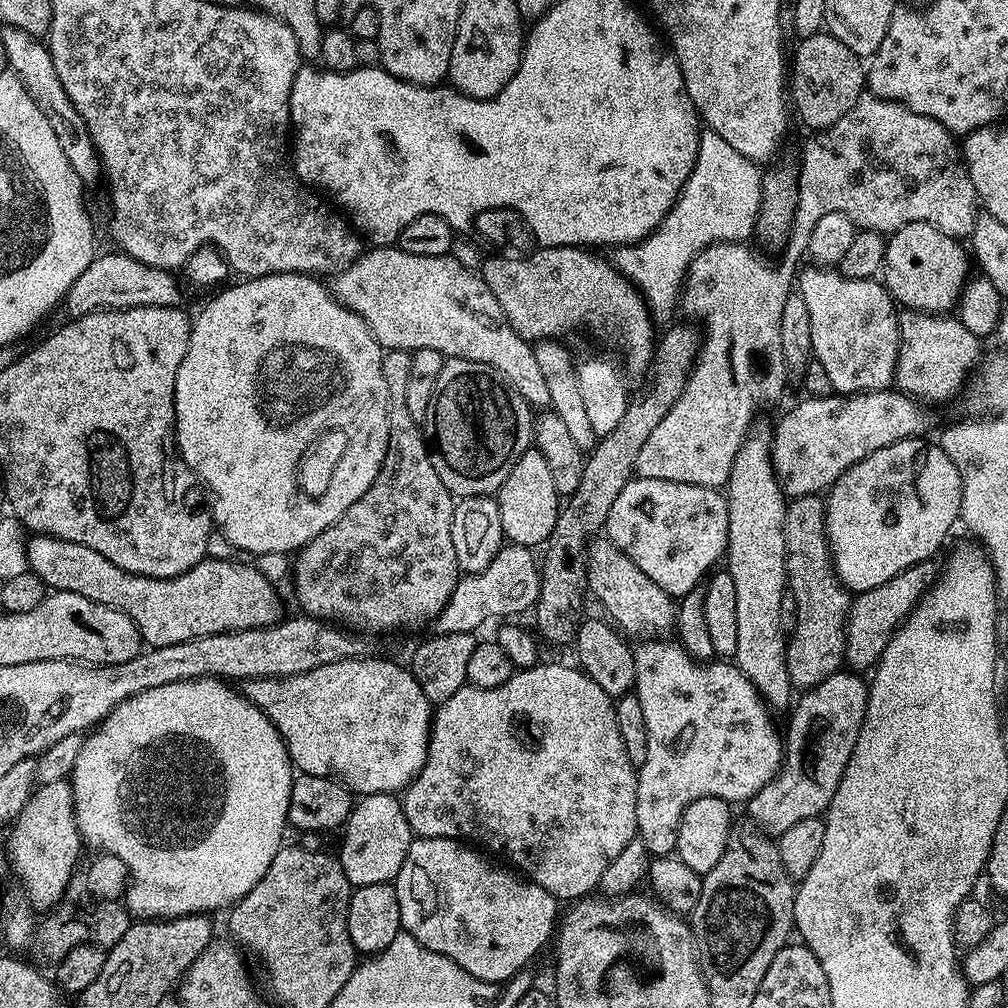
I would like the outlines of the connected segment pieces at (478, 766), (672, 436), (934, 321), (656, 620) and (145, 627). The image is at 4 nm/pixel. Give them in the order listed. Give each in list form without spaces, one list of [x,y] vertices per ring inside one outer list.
[[[538,662],[533,668],[513,671],[512,677],[502,682],[502,686],[476,688],[467,683],[455,694],[450,694],[450,698],[443,700],[435,709],[432,717],[432,734],[428,737],[426,762],[420,773],[412,779],[412,783],[403,789],[402,803],[406,822],[410,822],[412,831],[417,837],[441,836],[447,840],[471,842],[489,853],[497,852],[497,854],[492,854],[497,857],[505,856],[505,858],[500,858],[507,861],[513,869],[523,873],[527,879],[542,886],[542,890],[555,896],[557,901],[576,902],[597,891],[599,880],[607,866],[614,861],[614,858],[617,858],[618,854],[622,853],[622,850],[625,850],[632,839],[637,837],[637,769],[626,754],[622,734],[618,734],[618,718],[613,697],[608,696],[606,690],[602,690],[602,686],[598,686],[598,682],[591,680],[583,670],[577,670],[575,667],[572,669],[568,664],[544,663]]]
[[[864,92],[834,126],[819,129],[811,136],[814,137],[805,144],[798,166],[798,205],[780,260],[771,264],[763,251],[751,248],[751,243],[737,242],[712,244],[698,253],[688,267],[682,289],[682,312],[684,308],[686,315],[693,316],[688,317],[693,321],[704,320],[700,352],[688,374],[684,392],[674,406],[670,406],[666,418],[650,430],[650,438],[646,438],[642,450],[638,450],[637,477],[697,484],[717,490],[727,485],[730,466],[734,466],[734,458],[757,419],[756,407],[778,399],[784,392],[784,383],[789,383],[788,368],[782,358],[782,306],[786,306],[790,294],[788,287],[795,283],[796,266],[808,253],[811,231],[823,215],[846,213],[857,229],[870,229],[885,236],[918,221],[926,221],[959,240],[972,234],[978,215],[978,197],[953,133],[936,119],[918,115],[904,104]]]
[[[904,310],[898,316],[900,345],[895,387],[914,400],[940,404],[961,395],[970,373],[982,359],[981,337],[970,334],[952,314]]]
[[[597,538],[588,546],[588,587],[587,591],[596,595],[596,600],[609,612],[611,623],[629,637],[640,634],[642,638],[661,637],[671,633],[676,626],[677,601],[658,586],[614,542],[607,538]]]
[[[32,534],[27,537],[28,567],[44,584],[45,589],[52,592],[73,592],[82,594],[82,598],[90,598],[90,602],[105,604],[125,612],[138,626],[141,641],[149,648],[170,646],[174,642],[192,640],[196,636],[205,636],[215,632],[241,632],[247,628],[269,628],[281,619],[280,596],[277,585],[271,584],[263,572],[252,567],[251,563],[238,560],[199,560],[190,570],[178,574],[174,578],[150,578],[149,576],[131,576],[126,570],[114,566],[98,550],[90,550],[90,546],[82,546],[74,542],[66,542],[62,538]]]

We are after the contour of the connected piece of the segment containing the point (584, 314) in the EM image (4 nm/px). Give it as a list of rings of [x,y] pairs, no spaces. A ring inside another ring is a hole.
[[[584,246],[571,248],[540,248],[524,258],[507,260],[507,255],[492,254],[479,265],[490,294],[498,298],[502,314],[514,326],[523,340],[535,342],[541,338],[560,338],[571,328],[585,324],[594,331],[604,331],[616,339],[624,351],[623,363],[627,371],[647,373],[654,351],[654,321],[640,291],[629,282],[607,259],[595,256],[595,251]],[[533,255],[533,256],[532,256]],[[532,256],[532,257],[531,257]],[[488,260],[488,261],[487,261]]]

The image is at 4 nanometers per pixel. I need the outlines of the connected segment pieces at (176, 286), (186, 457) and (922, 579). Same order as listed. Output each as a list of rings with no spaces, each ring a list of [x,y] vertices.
[[[119,250],[111,251],[105,256],[104,253],[97,254],[90,262],[90,266],[86,266],[82,274],[78,274],[74,286],[70,286],[67,296],[62,301],[63,307],[68,307],[69,317],[85,316],[109,308],[145,308],[146,306],[174,308],[181,303],[181,281],[179,279],[176,281],[172,272],[146,266]]]
[[[279,272],[273,276],[244,278],[236,282],[240,284],[229,283],[227,286],[221,287],[213,295],[217,296],[197,316],[194,316],[190,346],[186,346],[186,358],[182,358],[182,366],[178,366],[178,378],[176,379],[176,446],[180,457],[200,477],[206,485],[207,491],[214,497],[210,507],[215,527],[226,539],[234,542],[234,546],[238,546],[244,553],[252,556],[278,554],[279,552],[292,554],[303,548],[304,545],[309,544],[314,538],[318,538],[318,534],[322,534],[322,530],[334,526],[334,522],[338,522],[338,518],[342,518],[342,514],[346,514],[346,510],[350,510],[350,506],[354,506],[354,502],[358,502],[358,498],[362,498],[362,494],[366,494],[366,490],[370,490],[370,482],[374,482],[374,478],[386,458],[386,450],[388,449],[388,391],[386,390],[386,378],[382,378],[382,358],[385,349],[380,347],[379,342],[374,338],[374,334],[366,326],[366,322],[362,322],[360,315],[344,307],[325,285],[323,288],[316,280],[319,279],[315,275],[303,272]]]
[[[935,559],[924,560],[920,564],[894,574],[890,582],[882,582],[882,586],[874,586],[874,590],[855,593],[852,607],[848,609],[844,650],[844,664],[851,671],[864,674],[875,669],[876,661],[886,650],[890,638],[899,630],[904,619],[914,611],[920,599],[924,597],[924,593],[936,583],[938,579],[938,564],[936,563]]]

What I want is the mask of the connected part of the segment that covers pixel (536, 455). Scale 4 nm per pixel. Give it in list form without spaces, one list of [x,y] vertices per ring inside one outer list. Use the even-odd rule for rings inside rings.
[[[529,446],[522,454],[522,458],[514,462],[514,470],[506,474],[506,482],[502,482],[494,499],[498,506],[498,518],[502,518],[505,541],[530,549],[535,549],[536,544],[543,545],[548,541],[554,530],[554,522],[558,522],[562,507],[562,498],[558,490],[554,490],[550,466],[534,446]]]

